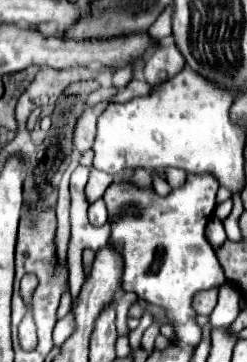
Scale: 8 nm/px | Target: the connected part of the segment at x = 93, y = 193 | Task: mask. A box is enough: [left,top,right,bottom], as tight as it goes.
[85,168,113,202]

